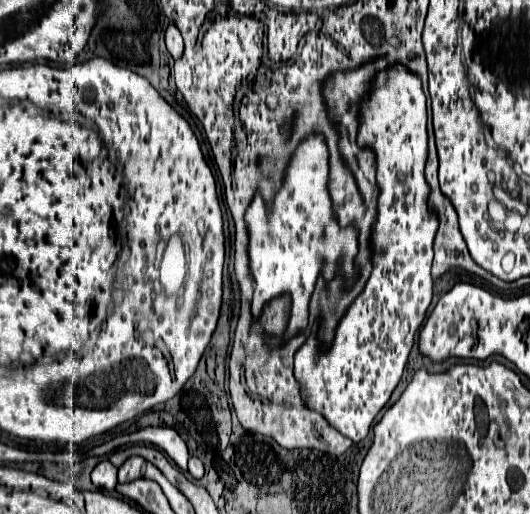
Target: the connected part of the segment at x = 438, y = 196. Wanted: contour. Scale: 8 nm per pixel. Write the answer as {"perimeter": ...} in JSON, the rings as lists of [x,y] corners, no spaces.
{"perimeter":[[[430,132],[430,148],[428,148],[428,162],[426,162],[426,182],[430,184],[430,198],[428,198],[428,210],[434,212],[438,216],[438,232],[436,232],[436,238],[434,238],[434,264],[432,264],[432,278],[438,280],[444,272],[448,272],[450,268],[462,268],[466,266],[468,272],[476,274],[476,276],[482,276],[484,280],[492,282],[494,286],[498,288],[512,288],[514,284],[508,284],[508,282],[502,282],[500,278],[496,278],[494,274],[488,274],[482,266],[476,266],[476,262],[472,262],[472,258],[468,258],[468,248],[464,246],[464,238],[460,238],[460,230],[458,230],[458,216],[454,212],[454,206],[448,202],[448,198],[444,198],[444,194],[440,192],[438,188],[438,178],[436,178],[436,172],[438,172],[438,158],[436,158],[436,148],[434,148],[434,140],[432,140],[432,132]]]}

